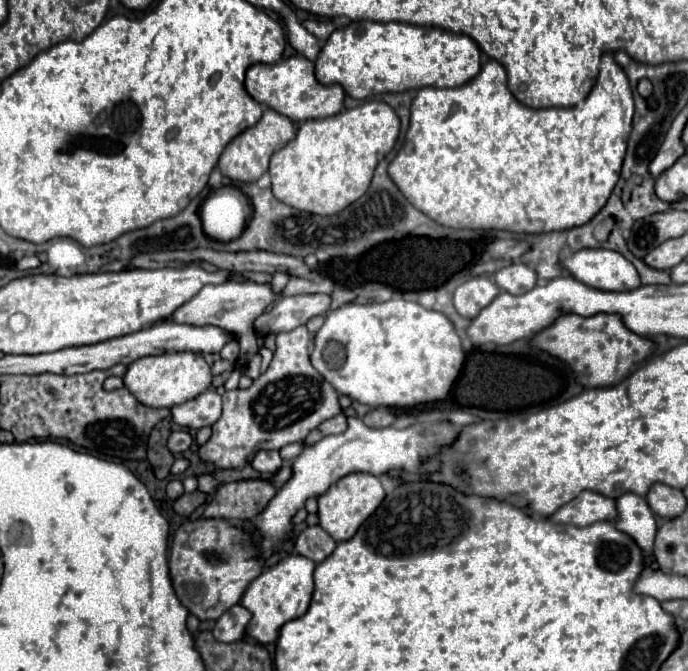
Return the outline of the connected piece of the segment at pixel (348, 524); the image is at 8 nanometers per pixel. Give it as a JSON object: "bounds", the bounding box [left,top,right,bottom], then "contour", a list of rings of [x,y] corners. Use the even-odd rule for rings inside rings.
{"bounds":[317,472,385,542],"contour":[[[365,472],[347,474],[317,498],[319,524],[321,524],[321,528],[325,528],[325,532],[329,532],[333,536],[333,540],[337,540],[337,542],[349,540],[357,532],[357,528],[377,510],[377,506],[383,502],[383,498],[385,498],[385,490],[377,476],[365,474]]]}

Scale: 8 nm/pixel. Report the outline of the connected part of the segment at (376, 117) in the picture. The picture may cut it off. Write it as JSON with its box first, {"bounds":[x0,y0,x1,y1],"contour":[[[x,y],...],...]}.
{"bounds":[271,100,399,216],"contour":[[[381,100],[365,102],[331,118],[307,120],[299,126],[297,136],[271,156],[273,194],[291,208],[335,216],[367,192],[379,160],[393,150],[397,138],[399,116]]]}

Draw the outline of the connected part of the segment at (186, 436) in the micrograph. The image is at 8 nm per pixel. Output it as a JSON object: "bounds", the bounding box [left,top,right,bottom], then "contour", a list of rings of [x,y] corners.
{"bounds":[167,430,193,454],"contour":[[[177,430],[177,432],[173,432],[169,436],[169,444],[167,446],[169,446],[169,450],[173,454],[181,454],[181,452],[189,450],[191,442],[193,442],[193,438],[191,438],[191,434],[187,430]]]}

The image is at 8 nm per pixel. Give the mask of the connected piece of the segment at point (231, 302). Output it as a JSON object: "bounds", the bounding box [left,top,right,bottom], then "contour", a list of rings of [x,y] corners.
{"bounds":[173,282,275,354],"contour":[[[229,282],[229,284],[215,284],[205,286],[185,308],[177,308],[177,316],[173,316],[173,322],[177,324],[217,324],[217,328],[229,328],[229,332],[239,334],[239,344],[245,352],[253,348],[253,354],[257,352],[257,340],[253,336],[253,320],[261,316],[261,312],[267,310],[275,302],[275,294],[271,290],[271,284],[257,284],[257,282]]]}

